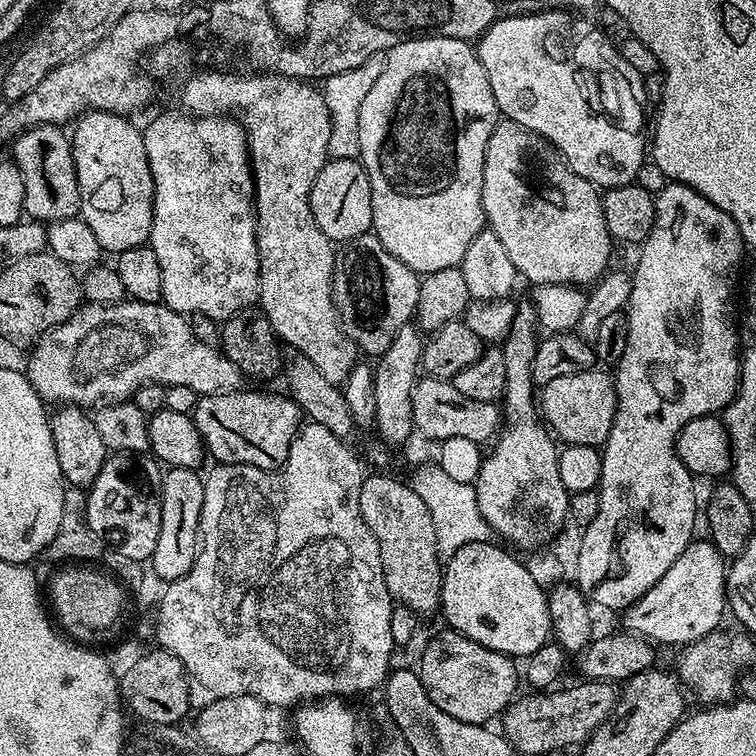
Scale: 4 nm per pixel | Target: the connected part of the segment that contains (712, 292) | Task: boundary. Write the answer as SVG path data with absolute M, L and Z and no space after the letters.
M675 182L665 183L665 186L655 196L656 203L656 217L654 218L653 228L649 232L649 236L645 238L644 242L639 245L640 257L636 260L636 272L631 273L632 289L626 307L626 319L628 321L628 333L626 334L626 350L622 350L619 362L614 366L614 379L616 382L616 417L612 423L612 429L608 435L608 439L602 445L602 478L600 479L599 494L600 494L600 509L594 518L594 522L590 522L588 528L583 529L580 540L580 553L576 556L576 577L574 583L580 589L583 596L587 596L589 601L597 609L600 608L617 608L623 610L629 608L631 604L635 604L637 600L642 598L642 594L646 594L650 590L650 586L654 586L654 582L658 582L658 578L662 578L662 574L666 574L666 570L670 570L670 566L674 566L674 562L678 562L678 554L682 554L682 550L686 550L686 546L691 544L694 539L692 531L696 528L696 488L692 471L680 461L676 453L676 439L682 430L682 426L686 426L686 422L690 422L694 418L702 418L703 416L711 416L713 414L723 413L727 408L728 403L732 401L738 391L738 381L740 378L741 361L738 359L738 352L736 356L736 347L740 344L740 336L736 333L736 316L732 313L732 291L736 288L736 271L740 268L740 259L743 258L744 252L746 253L746 245L744 239L740 237L738 226L734 222L734 218L730 218L730 214L726 214L722 210L718 210L718 206L714 206L714 202L710 202L706 198L702 198L702 194L698 194L690 186L685 184L678 184Z

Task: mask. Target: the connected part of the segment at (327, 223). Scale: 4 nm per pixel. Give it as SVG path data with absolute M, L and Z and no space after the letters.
M329 159L318 178L314 178L314 186L310 190L310 210L314 214L314 222L318 222L318 230L322 230L322 234L333 242L351 242L371 229L370 178L359 159Z

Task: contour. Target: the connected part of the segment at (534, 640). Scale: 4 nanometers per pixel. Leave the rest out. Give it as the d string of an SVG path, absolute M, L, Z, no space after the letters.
M488 540L470 542L462 546L462 550L447 557L440 581L439 611L444 612L444 620L448 623L445 625L451 631L462 634L490 650L498 650L513 658L527 658L534 654L534 650L549 643L552 623L548 613L548 598L545 589L538 582L534 582L534 578L530 578L530 570L523 559L515 560L507 547L492 543Z

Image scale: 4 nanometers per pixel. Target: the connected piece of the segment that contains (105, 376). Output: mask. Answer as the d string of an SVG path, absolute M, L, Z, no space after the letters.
M125 298L119 304L85 303L59 328L51 328L41 336L31 352L26 375L41 400L52 406L92 410L105 404L119 404L135 397L144 384L190 386L190 390L198 394L235 392L241 387L242 381L238 366L234 366L234 362L230 362L217 349L206 346L206 342L198 342L192 333L191 323L163 302L147 304Z

